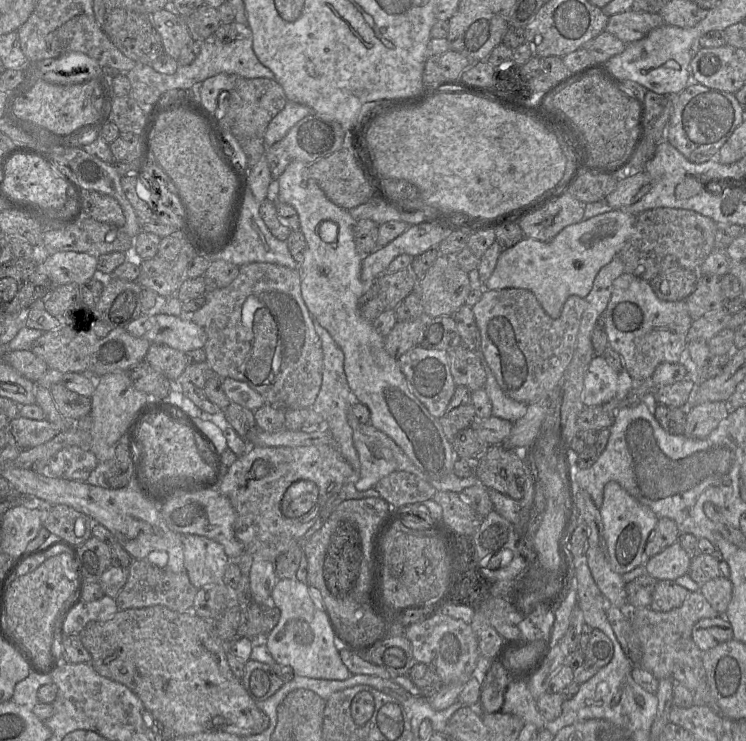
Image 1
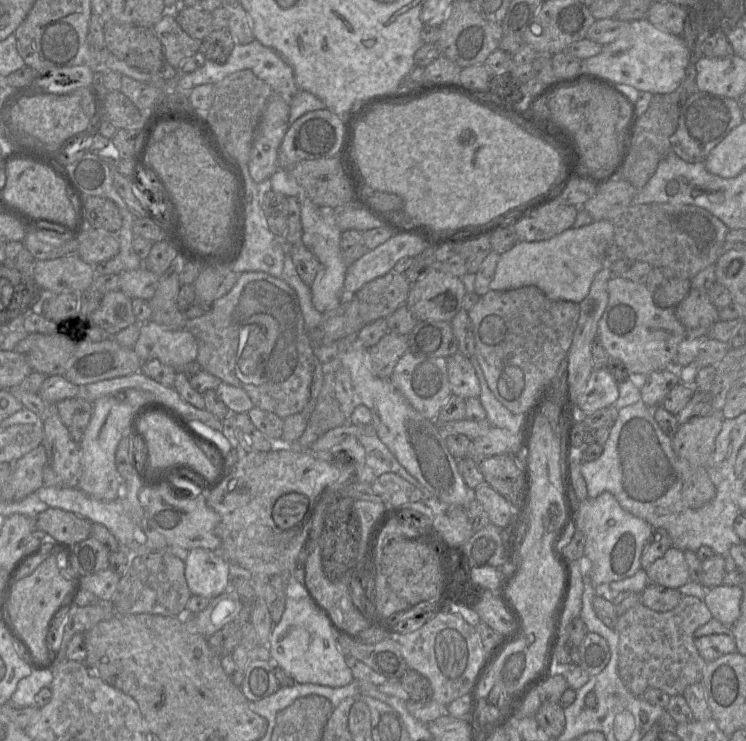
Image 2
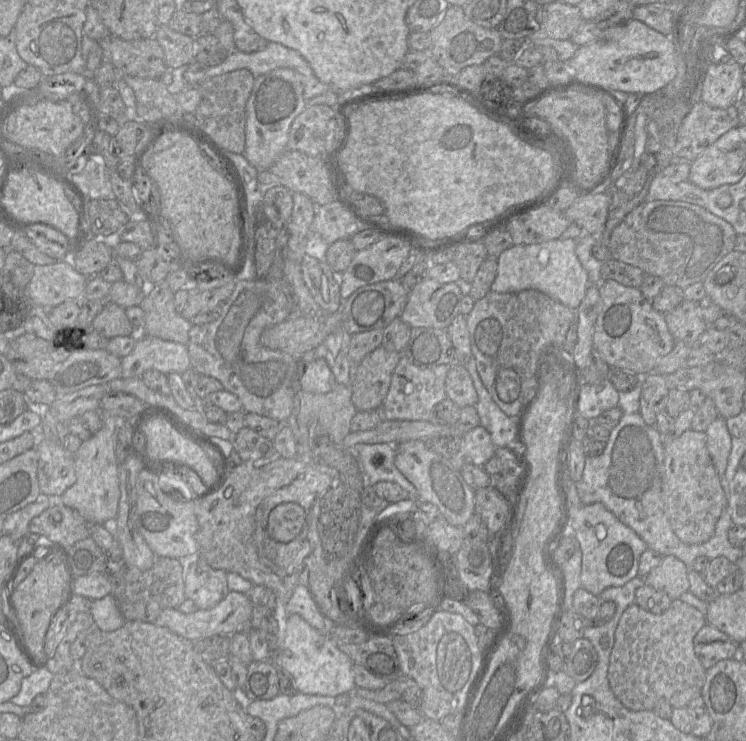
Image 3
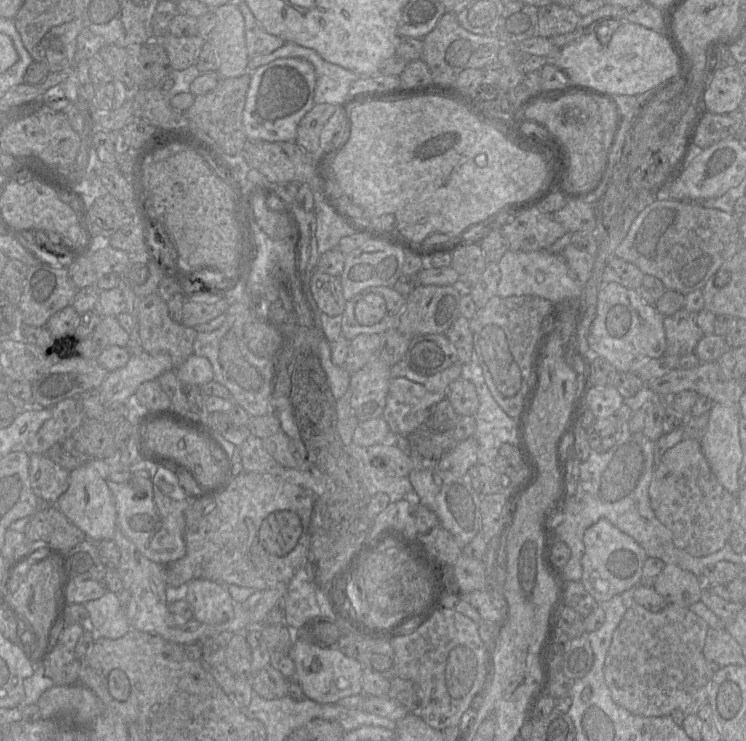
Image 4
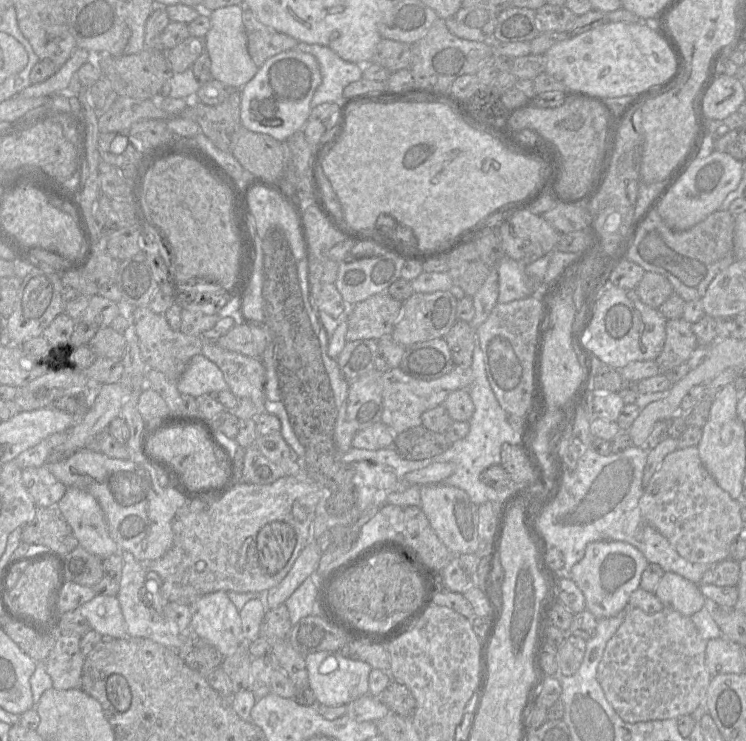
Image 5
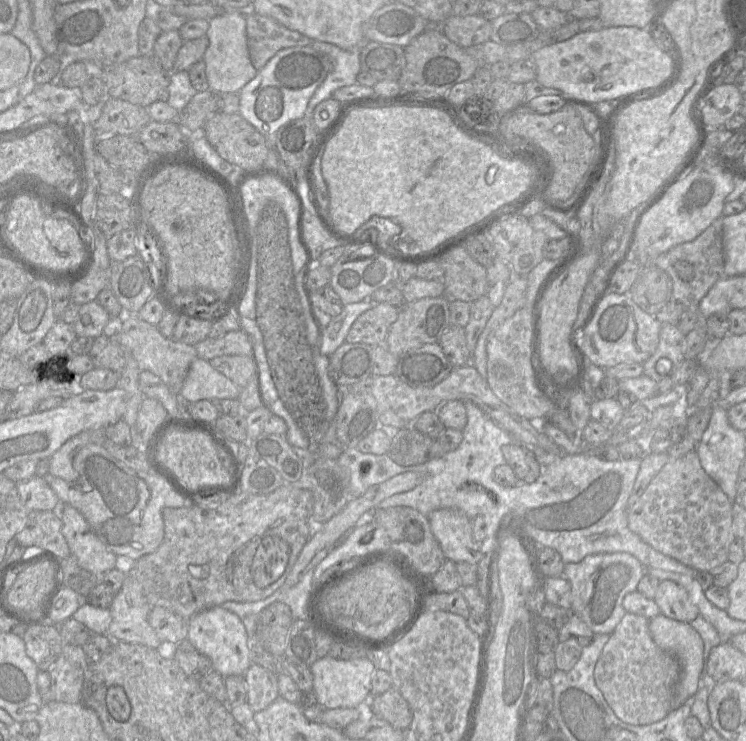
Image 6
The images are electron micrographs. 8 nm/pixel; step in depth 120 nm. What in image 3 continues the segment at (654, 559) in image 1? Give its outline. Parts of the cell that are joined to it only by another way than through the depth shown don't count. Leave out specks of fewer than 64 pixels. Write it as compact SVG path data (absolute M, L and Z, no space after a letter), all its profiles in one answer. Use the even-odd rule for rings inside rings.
M665 555L658 566L653 568L645 577L645 583L653 588L667 593L673 600L689 591L688 566L673 555Z

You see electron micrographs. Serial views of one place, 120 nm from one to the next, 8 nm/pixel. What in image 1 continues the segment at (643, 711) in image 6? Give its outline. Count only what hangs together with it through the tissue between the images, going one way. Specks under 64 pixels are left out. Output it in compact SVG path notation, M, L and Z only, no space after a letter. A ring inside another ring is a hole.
M690 592L681 606L668 612L657 612L649 607L628 608L628 617L642 647L640 666L660 680L671 678L676 664L701 670L702 653L693 642L691 633L696 622L720 616L699 592Z

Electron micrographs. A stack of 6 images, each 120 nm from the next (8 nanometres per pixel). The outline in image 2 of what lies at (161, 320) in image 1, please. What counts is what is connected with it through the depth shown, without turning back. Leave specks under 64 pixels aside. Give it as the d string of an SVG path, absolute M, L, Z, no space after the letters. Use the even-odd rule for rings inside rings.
M151 320L139 325L139 337L132 349L141 363L157 359L174 368L196 360L198 352L197 342L186 328L167 330Z

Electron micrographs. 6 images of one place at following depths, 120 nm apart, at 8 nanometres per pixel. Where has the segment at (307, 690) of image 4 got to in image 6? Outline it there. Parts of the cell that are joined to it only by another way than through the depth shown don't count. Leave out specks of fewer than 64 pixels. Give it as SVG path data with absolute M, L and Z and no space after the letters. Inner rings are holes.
M330 656L316 661L309 668L313 676L313 692L324 709L364 708L371 698L372 676L377 669L372 657L351 660L335 659Z

